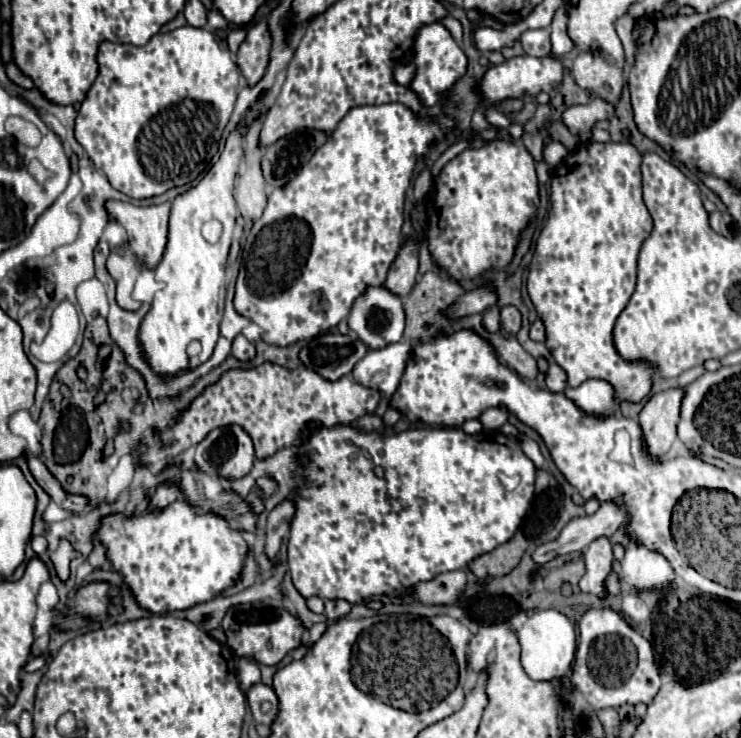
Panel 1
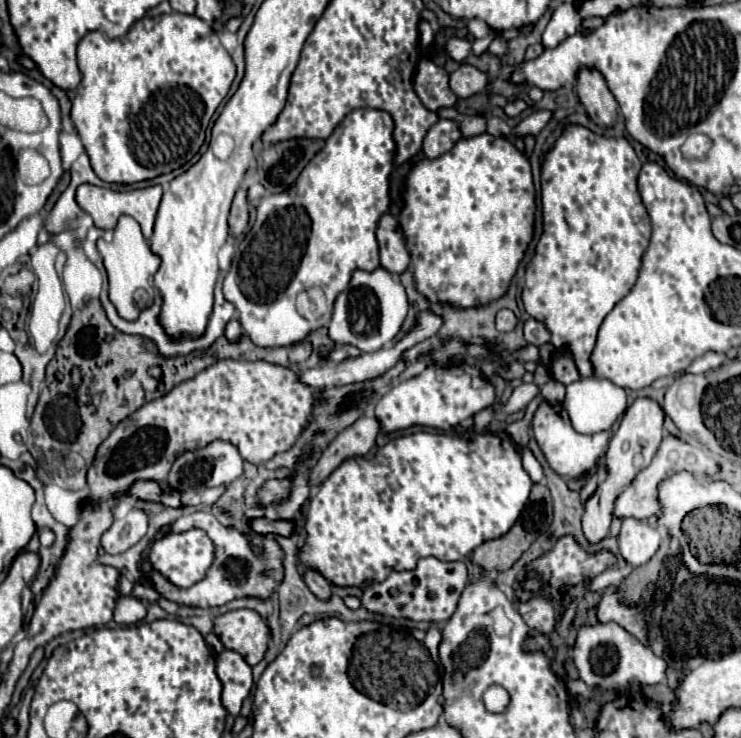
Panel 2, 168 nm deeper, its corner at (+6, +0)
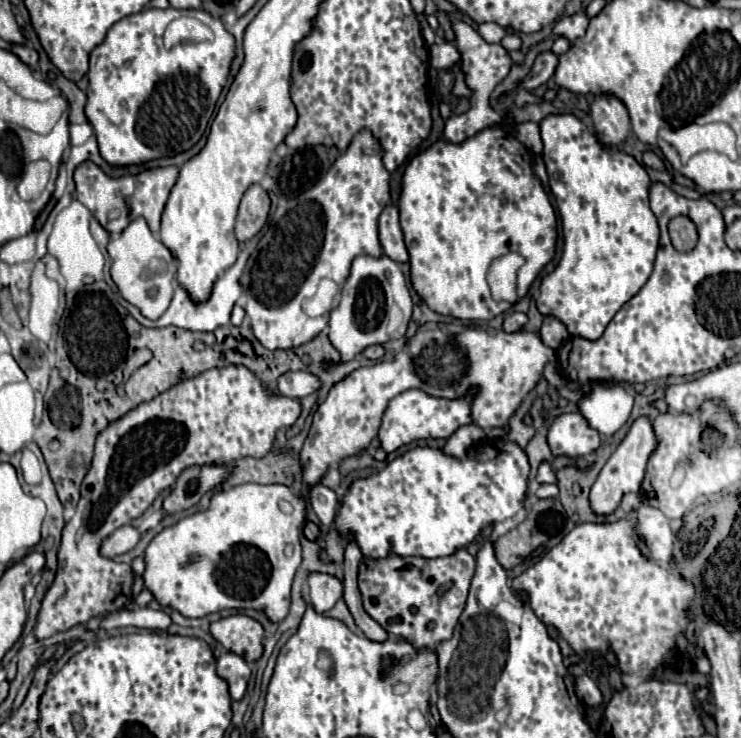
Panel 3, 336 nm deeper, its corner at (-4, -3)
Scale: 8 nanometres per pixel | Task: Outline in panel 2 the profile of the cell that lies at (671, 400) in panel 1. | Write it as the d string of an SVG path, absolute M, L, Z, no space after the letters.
M637 398L625 410L625 416L619 424L619 430L611 436L609 448L605 452L605 462L603 462L605 478L597 486L597 490L591 494L591 498L585 500L583 532L591 544L597 544L599 540L603 540L609 534L615 498L627 488L627 484L633 480L633 476L637 476L637 472L641 472L651 462L653 454L657 452L661 438L663 438L663 416L665 416L663 408L649 398Z

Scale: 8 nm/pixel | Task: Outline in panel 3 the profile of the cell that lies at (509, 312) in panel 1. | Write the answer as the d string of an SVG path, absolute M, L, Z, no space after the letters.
M519 311L509 313L509 315L505 317L505 321L503 321L503 331L507 331L507 333L517 333L517 331L523 329L525 323L527 323L527 315L525 315L525 313L519 313Z

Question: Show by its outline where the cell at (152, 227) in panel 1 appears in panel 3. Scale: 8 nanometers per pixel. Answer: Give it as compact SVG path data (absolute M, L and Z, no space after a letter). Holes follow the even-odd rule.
M87 161L75 169L75 183L77 183L75 199L81 201L109 233L121 233L127 227L127 217L143 217L147 221L147 225L151 227L151 231L157 233L161 213L165 209L165 203L167 203L167 197L169 197L173 185L177 181L177 173L179 173L177 167L163 167L163 169L143 171L139 175L125 175L119 179L111 179L95 163ZM111 209L119 211L119 217L113 221L107 217L107 213Z

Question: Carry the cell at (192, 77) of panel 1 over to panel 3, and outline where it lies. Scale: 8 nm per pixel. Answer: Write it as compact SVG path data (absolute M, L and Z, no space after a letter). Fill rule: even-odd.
M143 9L141 13L129 15L115 23L103 43L99 43L89 55L89 87L87 87L87 105L85 115L93 125L101 157L115 167L143 165L155 159L175 157L189 151L209 127L217 99L227 83L231 63L235 59L235 39L223 27L219 19L213 19L207 11L191 9ZM193 17L209 25L215 39L199 45L177 45L175 49L165 49L163 33L173 19Z

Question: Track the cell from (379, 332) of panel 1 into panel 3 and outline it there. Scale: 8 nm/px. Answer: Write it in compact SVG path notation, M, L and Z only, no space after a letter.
M359 255L359 259L353 261L351 273L341 287L341 301L331 311L329 341L341 353L343 361L351 361L369 345L385 345L391 339L405 337L411 315L413 301L401 267L387 259L387 255L381 255L379 259Z

